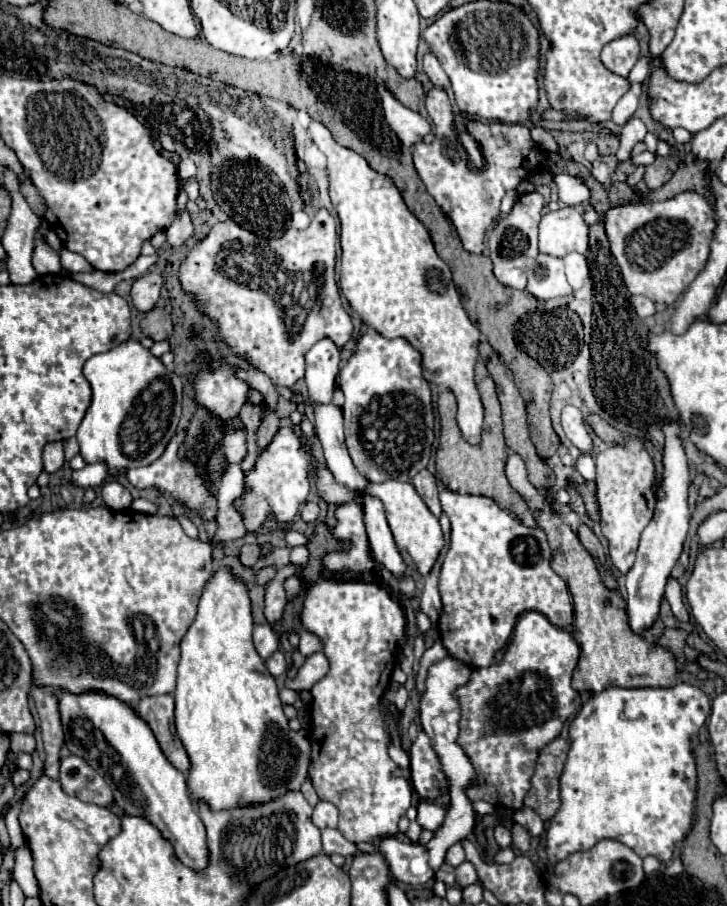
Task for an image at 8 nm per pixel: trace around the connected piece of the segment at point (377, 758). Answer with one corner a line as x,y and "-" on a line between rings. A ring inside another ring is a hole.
325,578
309,586
301,614
303,626
317,634
323,642
323,652
329,658
329,672
319,680
313,694
313,734
311,734
311,768
313,786
321,800
331,802
339,808
339,832
351,842
379,842
387,836
397,834
397,822
405,816
411,806
413,788
407,778
393,778
391,772
397,764
389,758
389,733
379,712
379,698
391,682
395,666
395,650
405,640
405,612
391,598
387,588
367,580
337,580

